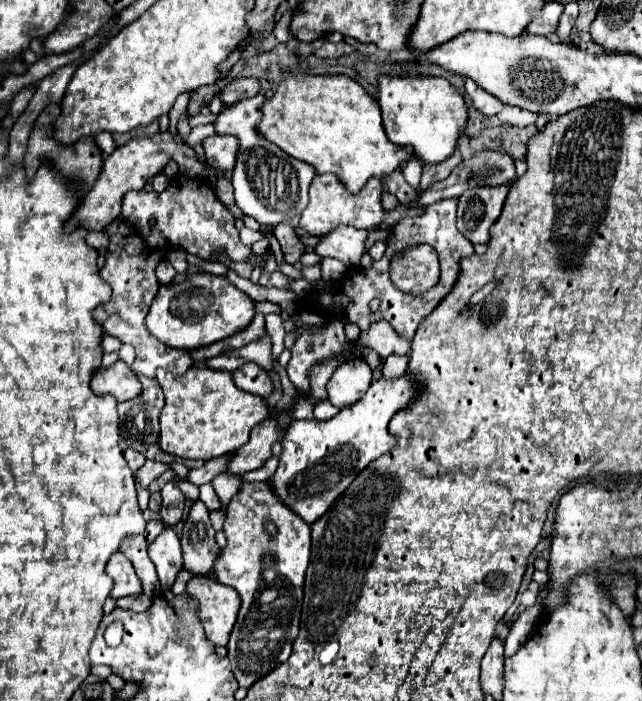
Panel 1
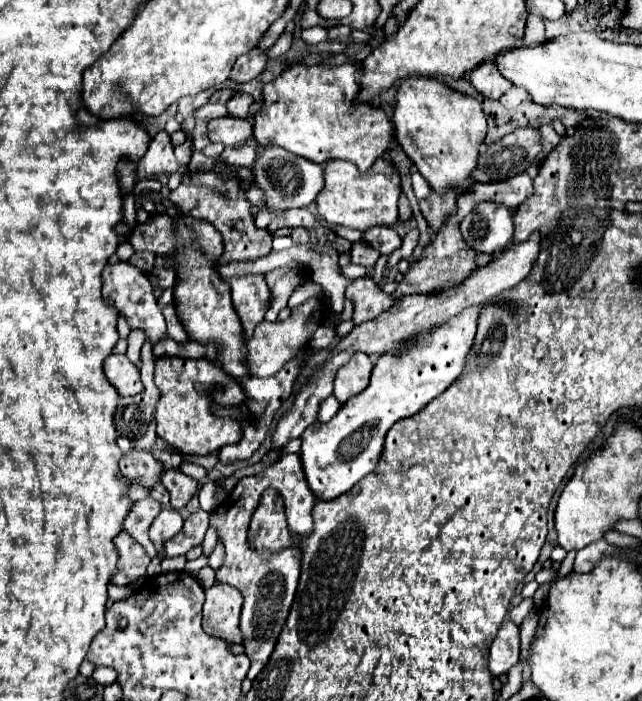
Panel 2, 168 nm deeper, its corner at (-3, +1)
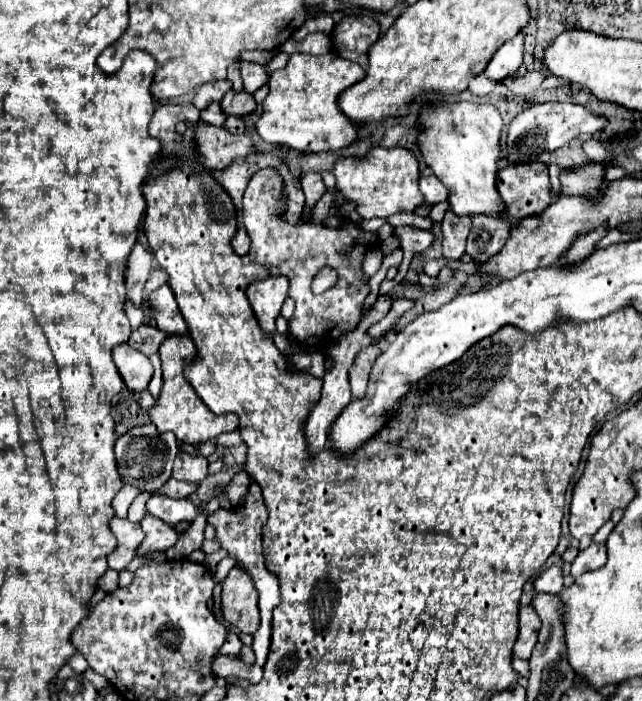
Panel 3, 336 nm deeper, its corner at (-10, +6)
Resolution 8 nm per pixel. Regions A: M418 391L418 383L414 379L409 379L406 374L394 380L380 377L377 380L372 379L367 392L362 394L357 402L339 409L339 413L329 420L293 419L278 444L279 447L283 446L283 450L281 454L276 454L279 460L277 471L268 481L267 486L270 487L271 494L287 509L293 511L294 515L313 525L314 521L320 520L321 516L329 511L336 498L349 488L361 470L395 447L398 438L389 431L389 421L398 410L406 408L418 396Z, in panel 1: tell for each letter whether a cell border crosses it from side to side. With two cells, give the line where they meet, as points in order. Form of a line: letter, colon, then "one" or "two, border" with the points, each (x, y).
A: one

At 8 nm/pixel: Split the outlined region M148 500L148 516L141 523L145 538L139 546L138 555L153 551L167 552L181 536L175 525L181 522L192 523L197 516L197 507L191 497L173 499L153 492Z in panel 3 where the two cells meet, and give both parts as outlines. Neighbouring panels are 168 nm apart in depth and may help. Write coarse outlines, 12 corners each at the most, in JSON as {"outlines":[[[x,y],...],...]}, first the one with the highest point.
{"outlines":[[[152,493],[148,515],[174,526],[192,523],[197,507],[191,497]],[[145,516],[138,555],[167,552],[181,536],[174,526]]]}

